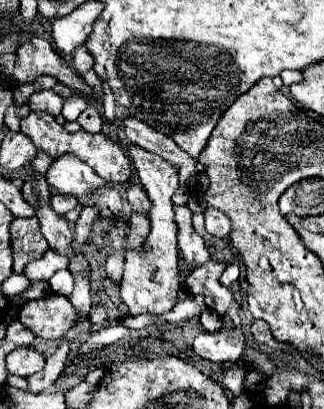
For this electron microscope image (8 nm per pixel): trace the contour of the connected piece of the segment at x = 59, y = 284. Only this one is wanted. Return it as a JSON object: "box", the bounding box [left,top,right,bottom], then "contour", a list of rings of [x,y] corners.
{"box":[49,270,73,296],"contour":[[[59,270],[59,272],[55,272],[55,274],[51,276],[49,284],[51,284],[51,290],[53,290],[55,294],[69,296],[71,290],[73,290],[73,276],[71,276],[69,270]]]}

